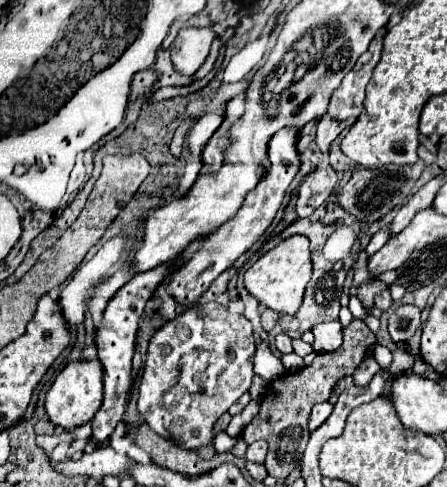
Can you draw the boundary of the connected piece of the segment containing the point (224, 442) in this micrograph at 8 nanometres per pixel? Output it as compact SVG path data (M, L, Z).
M221 432L215 436L215 450L217 452L229 452L235 446L235 442L237 442L237 438L231 438L225 432Z

